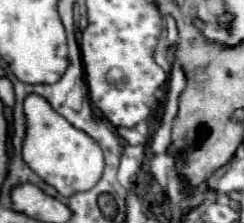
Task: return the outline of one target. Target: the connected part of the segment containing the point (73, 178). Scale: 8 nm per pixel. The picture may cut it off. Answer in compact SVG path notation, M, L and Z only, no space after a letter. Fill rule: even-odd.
M29 94L23 102L25 112L25 140L23 140L23 160L31 170L49 186L53 186L61 196L89 190L97 184L103 174L105 162L97 140L89 138L85 132L77 130L61 114L57 114L51 104L39 94Z

